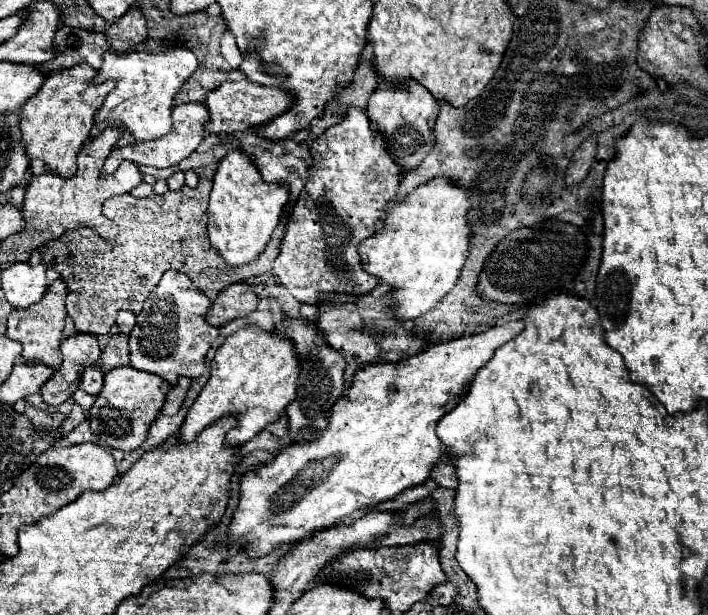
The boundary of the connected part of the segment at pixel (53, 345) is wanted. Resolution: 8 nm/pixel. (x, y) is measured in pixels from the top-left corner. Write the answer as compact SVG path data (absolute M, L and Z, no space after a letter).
M53 280L43 296L43 300L37 306L25 308L25 310L13 310L9 320L7 320L7 336L11 340L21 342L23 346L23 360L25 364L47 364L51 368L61 366L61 350L59 344L63 340L63 328L65 328L65 298L67 296L67 286L65 282Z

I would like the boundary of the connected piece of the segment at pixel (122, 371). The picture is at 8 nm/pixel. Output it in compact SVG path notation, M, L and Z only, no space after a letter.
M119 366L109 370L105 374L105 386L99 398L95 398L95 404L89 412L91 430L99 436L101 444L109 448L119 448L123 452L139 448L145 442L147 430L151 422L157 418L161 410L161 400L165 400L169 390L171 384L167 380L161 380L159 376L149 372L139 372L133 366Z

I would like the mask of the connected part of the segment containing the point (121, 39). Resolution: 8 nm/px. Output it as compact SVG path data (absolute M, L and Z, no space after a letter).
M133 6L133 16L123 16L119 18L115 24L105 24L105 34L109 38L109 42L113 44L113 48L117 52L125 52L131 48L125 46L139 46L147 40L147 20L143 18L141 10L137 6Z

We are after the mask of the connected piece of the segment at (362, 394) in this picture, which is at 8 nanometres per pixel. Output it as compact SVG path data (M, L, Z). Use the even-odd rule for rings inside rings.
M523 320L507 322L481 334L431 344L429 350L423 350L421 354L403 362L375 362L359 370L353 376L349 390L335 402L329 414L329 428L323 430L317 440L299 442L293 446L289 444L271 460L271 464L259 466L255 472L241 478L241 500L229 530L231 544L245 548L251 556L265 556L281 544L299 542L321 528L325 530L333 526L337 520L349 514L391 500L403 490L429 480L431 470L439 462L451 462L451 458L447 458L447 450L443 450L443 444L439 444L435 434L439 418L459 404L459 398L467 392L467 386L477 370L493 358L499 346L513 340L523 326Z

